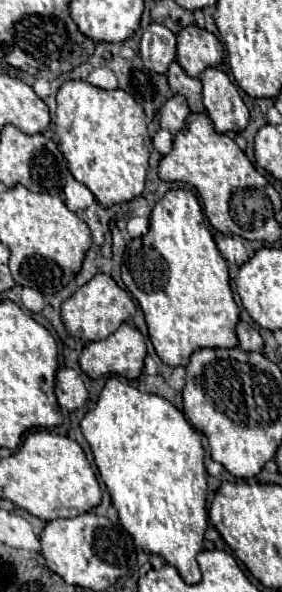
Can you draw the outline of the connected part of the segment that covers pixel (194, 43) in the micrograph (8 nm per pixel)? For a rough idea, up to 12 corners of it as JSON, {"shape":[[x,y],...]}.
{"shape":[[197,25],[177,35],[177,63],[189,77],[217,67],[225,47]]}

